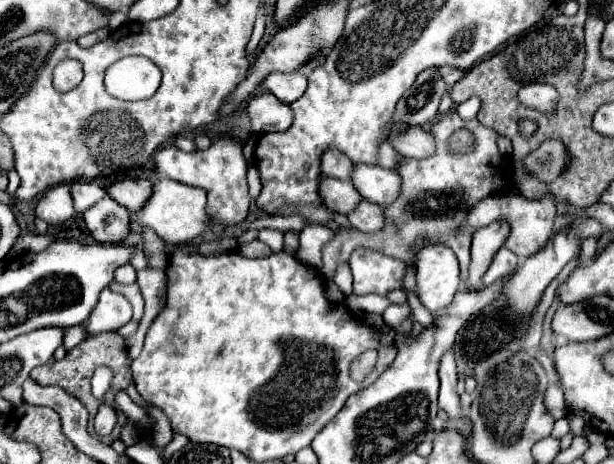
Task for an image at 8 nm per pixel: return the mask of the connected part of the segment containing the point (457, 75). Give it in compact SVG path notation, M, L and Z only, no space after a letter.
M442 66L438 72L442 74L444 82L446 82L446 84L450 84L450 86L454 86L454 84L456 84L456 82L458 82L458 80L464 76L464 72L462 72L462 70L452 68L452 66Z

